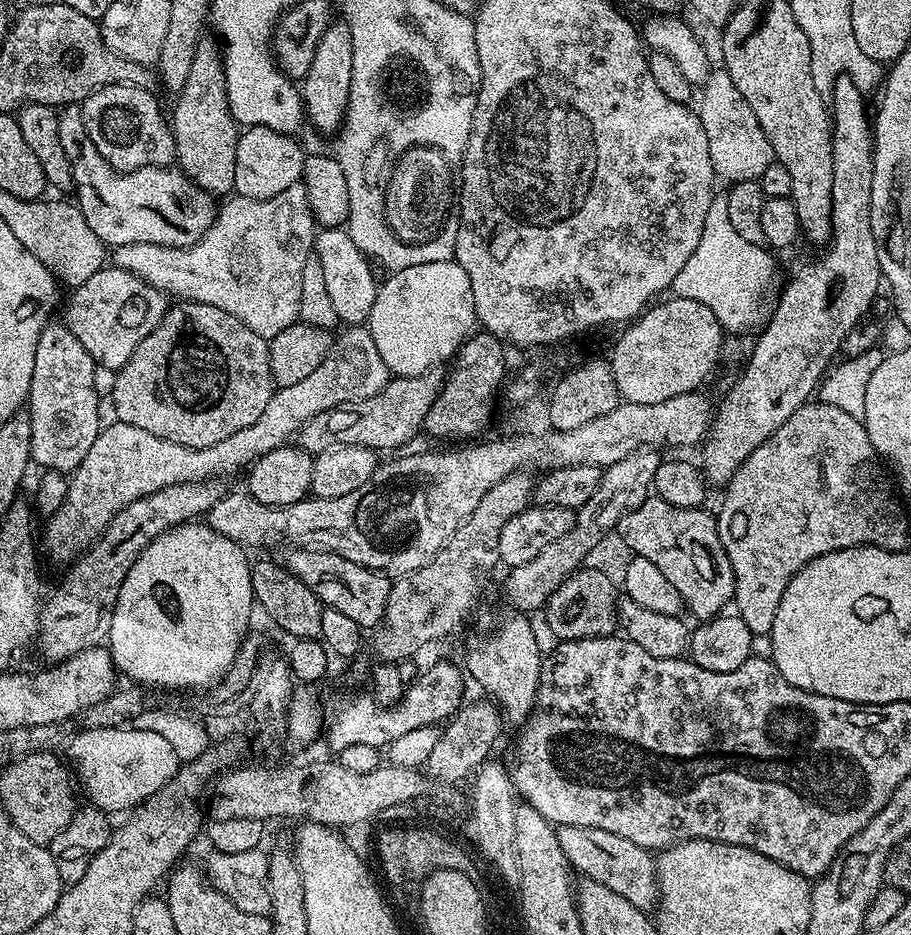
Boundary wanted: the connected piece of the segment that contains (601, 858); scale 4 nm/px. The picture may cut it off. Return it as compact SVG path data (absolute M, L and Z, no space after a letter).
M562 824L556 828L556 837L562 854L566 854L569 865L581 877L602 882L606 890L614 890L614 894L626 898L626 902L643 912L651 913L657 907L660 887L656 881L656 862L649 849L630 842L630 838L621 838L610 834L610 830L598 830L594 826Z

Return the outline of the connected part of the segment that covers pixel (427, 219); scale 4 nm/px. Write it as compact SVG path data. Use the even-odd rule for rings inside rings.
M423 146L406 150L401 156L397 156L395 163L391 165L388 185L384 191L384 217L386 226L390 226L390 234L394 234L398 242L403 242L411 248L427 247L428 244L444 240L444 236L452 232L452 220L460 220L460 210L452 212L452 197L457 194L458 180L454 175L453 165L442 152L437 148Z

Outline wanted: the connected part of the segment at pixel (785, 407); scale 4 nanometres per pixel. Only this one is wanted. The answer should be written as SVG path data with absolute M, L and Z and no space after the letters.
M842 75L832 87L830 97L830 115L832 118L832 153L834 154L834 194L832 195L832 237L828 239L824 252L813 264L800 268L796 277L784 288L764 333L756 340L752 348L752 357L744 368L744 373L736 380L736 385L718 404L712 418L710 431L703 441L704 453L698 459L702 475L709 485L727 485L732 475L798 410L809 403L817 391L822 377L833 363L832 355L841 351L846 334L854 330L856 324L872 308L876 300L876 291L882 288L878 246L874 246L874 230L870 230L870 190L874 182L874 158L872 157L872 137L874 124L870 119L870 108L864 105L865 93L850 77Z

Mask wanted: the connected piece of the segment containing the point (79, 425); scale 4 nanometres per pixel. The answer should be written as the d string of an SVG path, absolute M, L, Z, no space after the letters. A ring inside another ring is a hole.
M49 322L38 338L38 350L34 350L34 374L26 401L33 465L41 464L41 469L71 474L82 458L86 458L102 427L96 372L96 361L68 329L67 323Z

